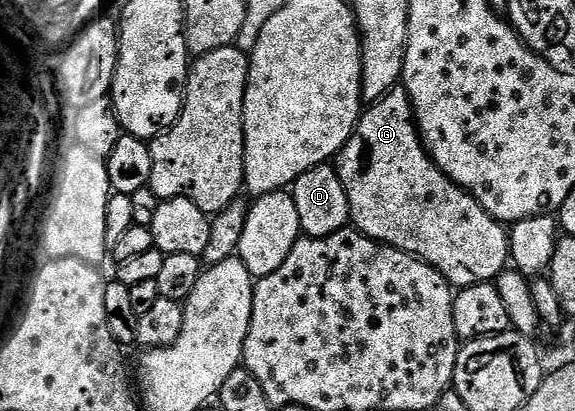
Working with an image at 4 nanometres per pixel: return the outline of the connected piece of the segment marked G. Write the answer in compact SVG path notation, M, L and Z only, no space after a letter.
M395 87L380 100L373 102L358 119L354 133L338 152L336 168L340 183L348 195L350 220L353 228L379 241L391 245L393 249L403 249L406 253L428 263L440 275L444 275L451 287L466 289L469 285L493 282L510 261L510 238L503 222L496 220L480 203L461 189L456 182L430 157L418 136L418 126L414 123L414 110L405 89Z

